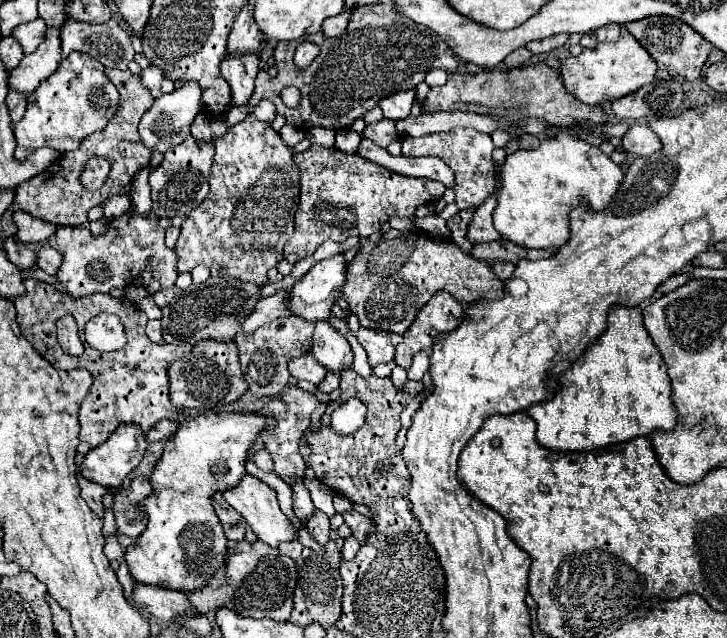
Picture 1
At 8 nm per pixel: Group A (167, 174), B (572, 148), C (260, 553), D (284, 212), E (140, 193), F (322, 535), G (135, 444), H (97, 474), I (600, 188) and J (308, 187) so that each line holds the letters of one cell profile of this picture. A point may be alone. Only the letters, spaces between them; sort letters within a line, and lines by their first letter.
A
B I
C
D
E
F
G H
J

